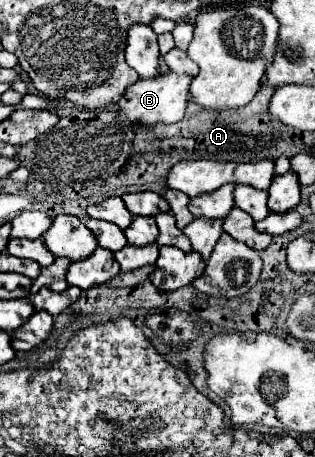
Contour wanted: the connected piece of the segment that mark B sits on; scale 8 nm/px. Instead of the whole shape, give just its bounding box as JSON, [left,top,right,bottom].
[118,70,192,124]

